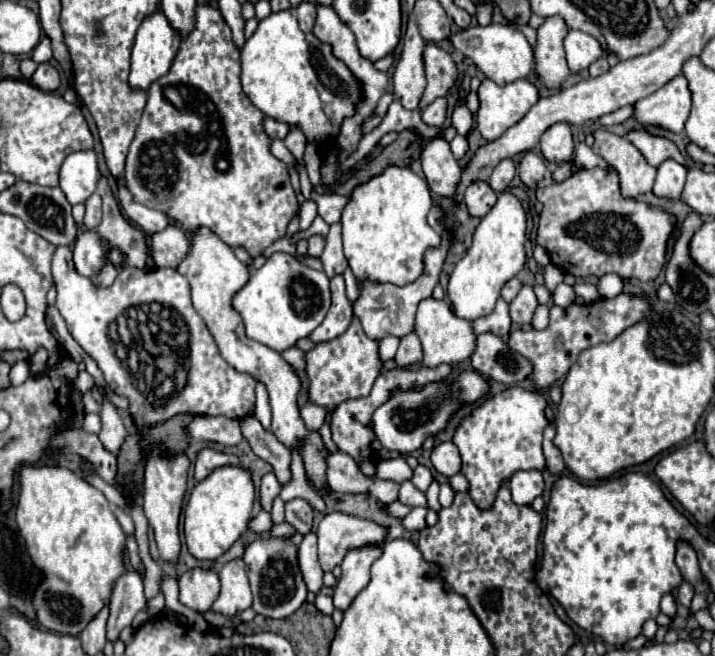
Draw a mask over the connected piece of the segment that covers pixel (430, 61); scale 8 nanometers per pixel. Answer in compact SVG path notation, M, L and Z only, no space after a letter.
M426 43L424 47L424 65L426 65L428 85L420 101L420 109L426 109L434 99L444 97L458 77L456 63L450 57L450 53L446 53L434 43Z

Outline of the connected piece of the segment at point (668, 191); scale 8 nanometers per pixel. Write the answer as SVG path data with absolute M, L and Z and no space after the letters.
M666 159L660 167L658 167L658 175L656 175L656 183L654 183L654 195L658 197L670 197L670 199L680 199L684 181L686 181L686 173L688 169L684 165L680 165L674 159Z

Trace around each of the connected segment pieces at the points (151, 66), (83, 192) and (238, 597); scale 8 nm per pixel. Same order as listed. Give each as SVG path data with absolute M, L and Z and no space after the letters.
M156 9L152 15L148 15L138 33L136 33L136 43L134 43L134 49L132 49L132 69L130 69L130 85L132 87L140 87L140 89L148 89L148 85L156 79L160 79L162 75L168 73L176 53L178 53L178 47L180 47L180 31L176 31L170 21L166 19L166 15L162 13L162 9Z
M76 151L64 159L60 169L60 189L72 205L84 203L96 191L98 179L100 173L94 151Z
M232 559L220 569L222 589L212 609L222 615L238 615L252 605L252 593L242 559Z

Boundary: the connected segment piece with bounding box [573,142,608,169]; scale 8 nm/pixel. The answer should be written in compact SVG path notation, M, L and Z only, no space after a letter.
M585 142L577 145L573 162L579 169L591 169L596 166L608 167L606 161L604 161L604 159L599 155L596 155L592 151L591 147L589 147Z

